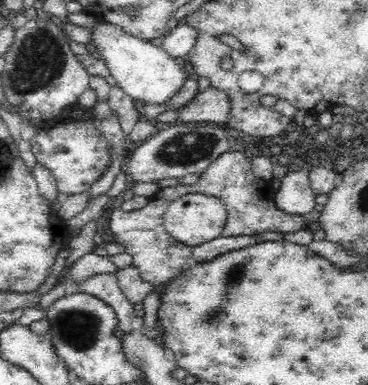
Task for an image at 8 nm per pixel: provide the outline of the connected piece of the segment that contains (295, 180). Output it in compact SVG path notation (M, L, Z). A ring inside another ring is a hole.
M308 167L290 169L275 187L275 205L280 211L303 215L315 210L316 194L309 183Z

